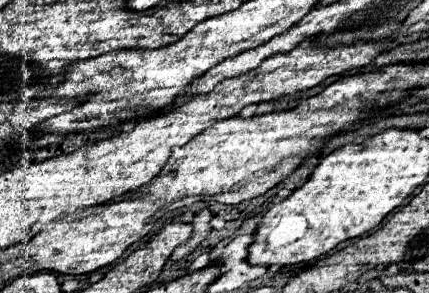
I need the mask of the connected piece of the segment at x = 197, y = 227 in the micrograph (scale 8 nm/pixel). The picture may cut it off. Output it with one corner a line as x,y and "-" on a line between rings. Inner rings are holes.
201,209
197,215
195,215
195,221
193,221
193,235
189,241
185,241
183,245
179,245
175,251
173,251
173,261
181,261
183,257
187,257
189,253
193,253
201,241
211,233
211,225
209,221
213,219
213,213
209,209

